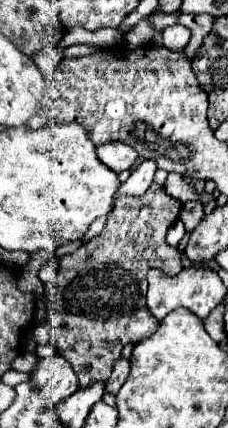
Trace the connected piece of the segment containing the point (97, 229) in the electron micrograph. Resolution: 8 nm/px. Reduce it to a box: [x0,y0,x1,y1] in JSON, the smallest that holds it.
[81,211,111,244]

